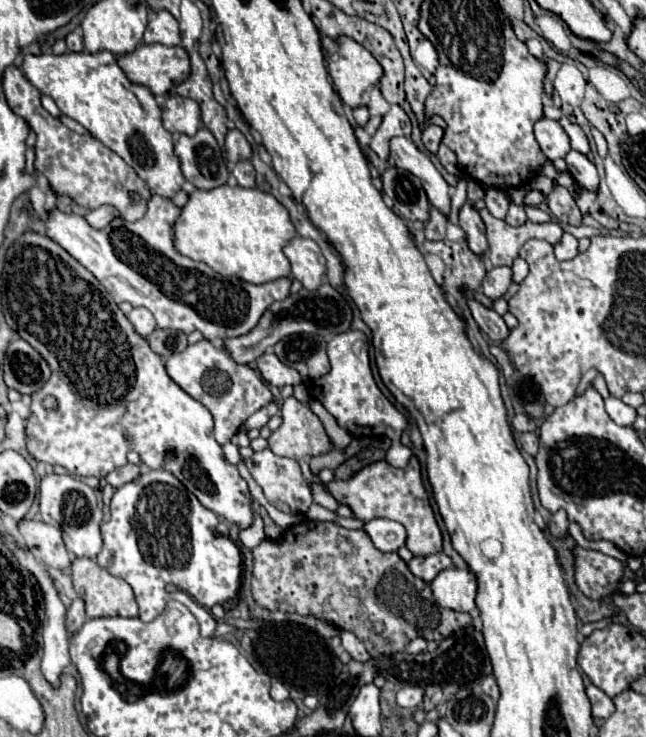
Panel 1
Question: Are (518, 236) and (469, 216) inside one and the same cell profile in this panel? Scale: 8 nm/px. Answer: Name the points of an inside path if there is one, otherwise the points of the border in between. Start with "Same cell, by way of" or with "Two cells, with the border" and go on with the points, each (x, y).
Two cells, with the border (480, 211), (480, 215), (484, 220), (488, 242), (488, 250), (485, 252), (484, 255)

